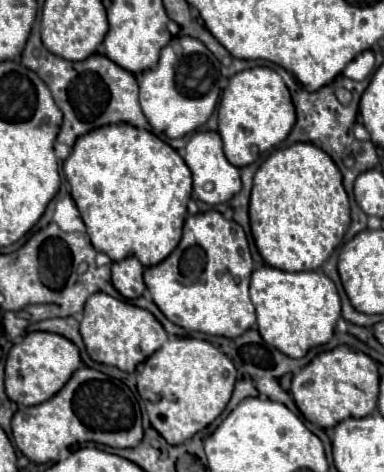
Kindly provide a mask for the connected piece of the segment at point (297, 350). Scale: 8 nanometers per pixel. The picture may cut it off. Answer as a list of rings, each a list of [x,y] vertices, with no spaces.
[[[264,265],[252,273],[250,299],[258,315],[258,331],[266,343],[288,357],[304,357],[310,347],[330,341],[340,317],[340,295],[334,281],[322,271],[282,271]]]

